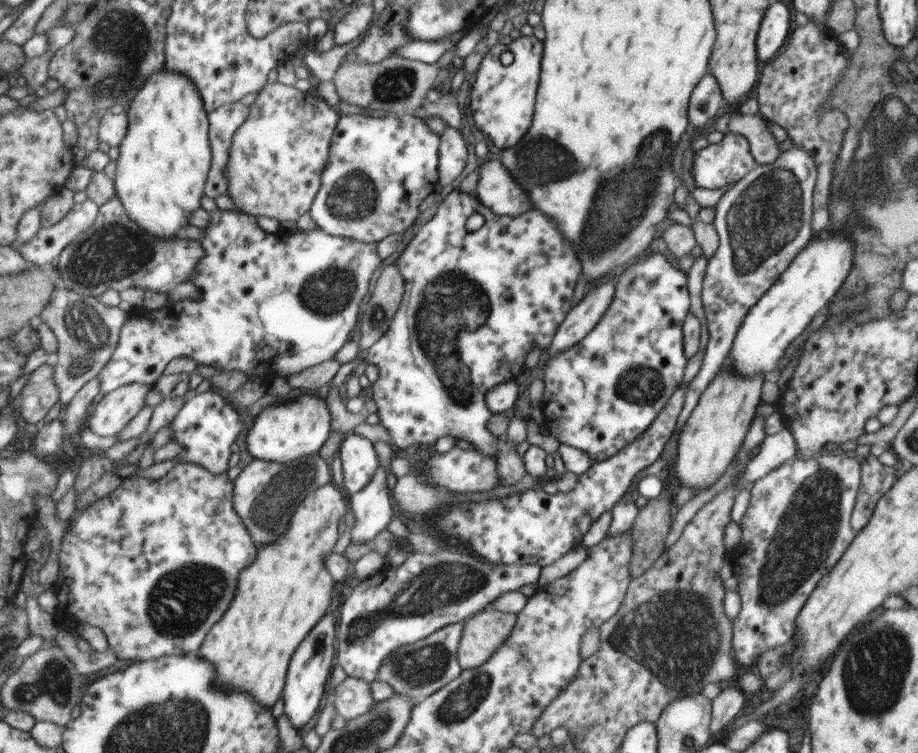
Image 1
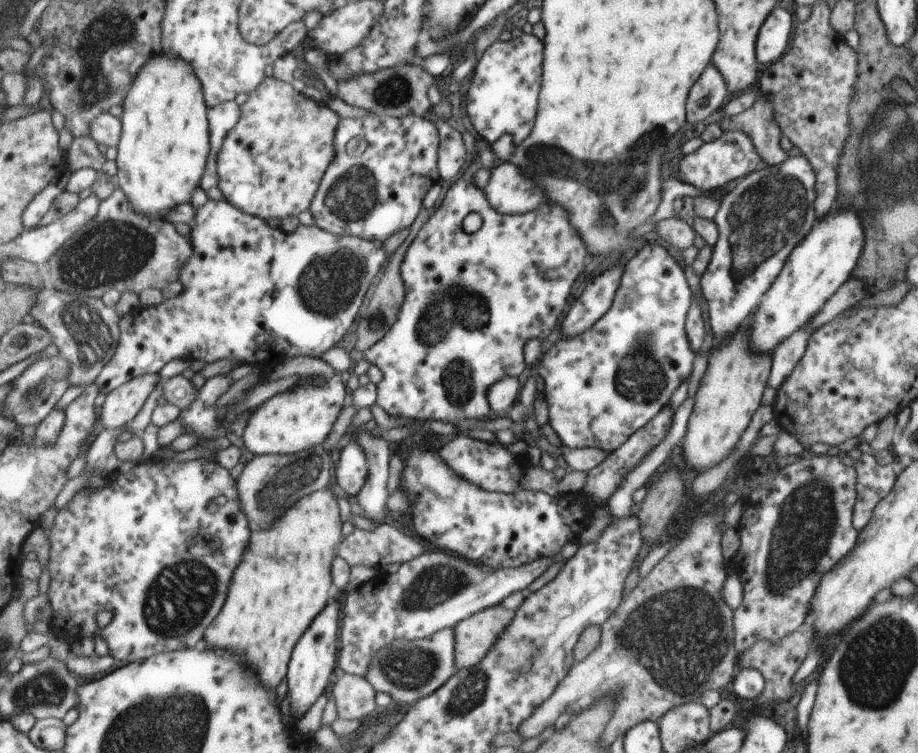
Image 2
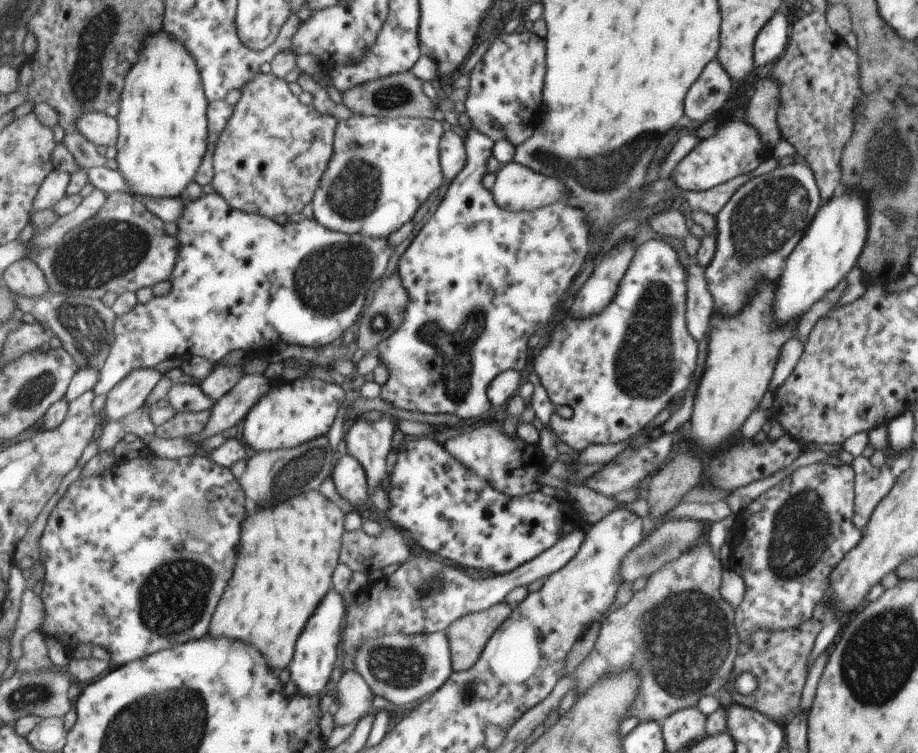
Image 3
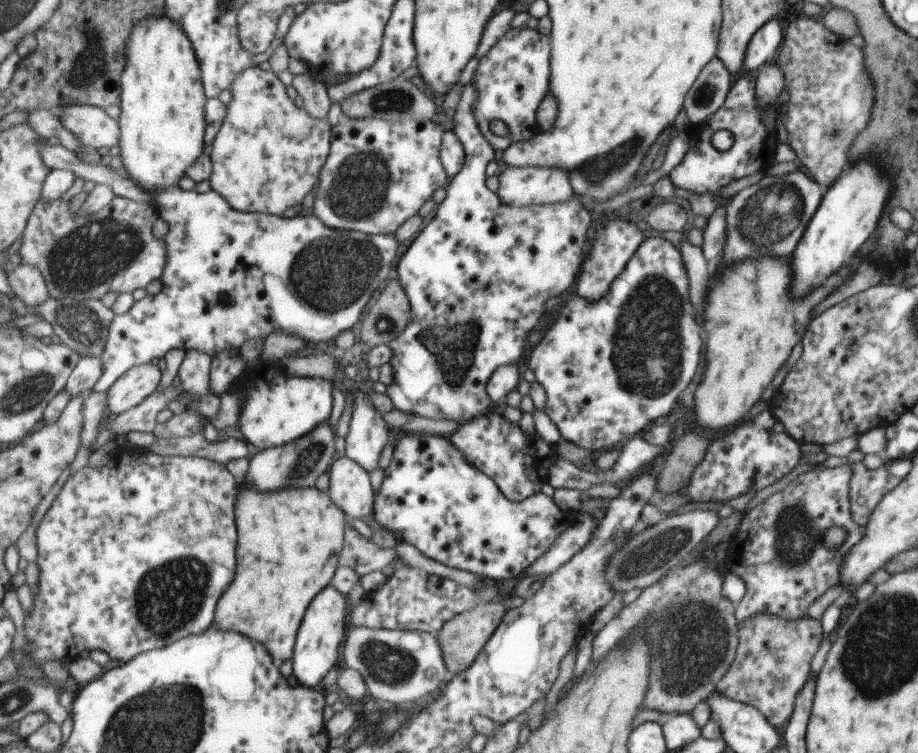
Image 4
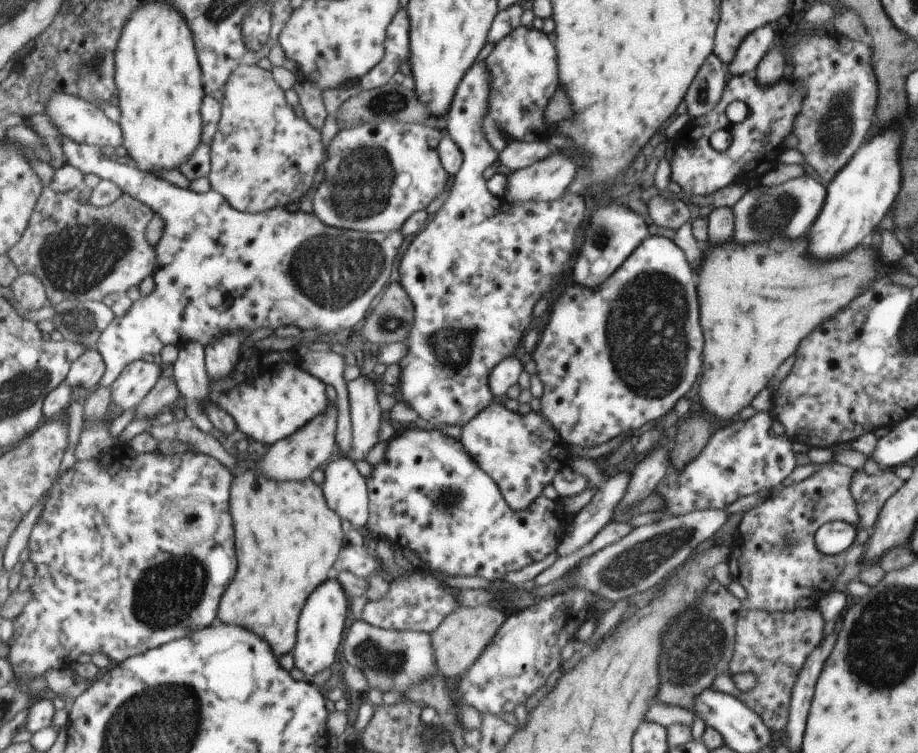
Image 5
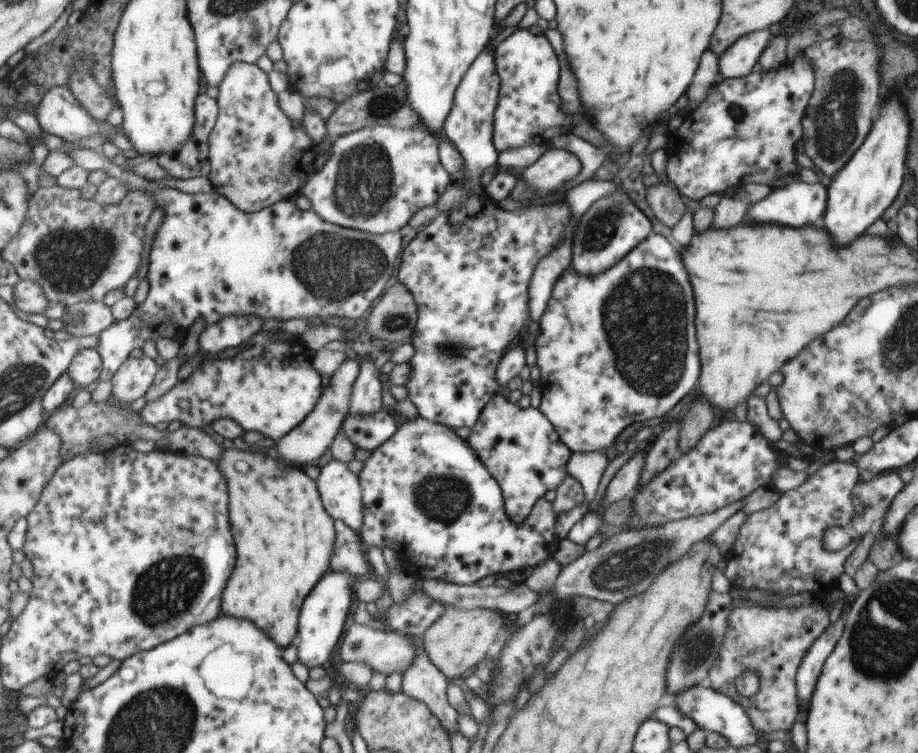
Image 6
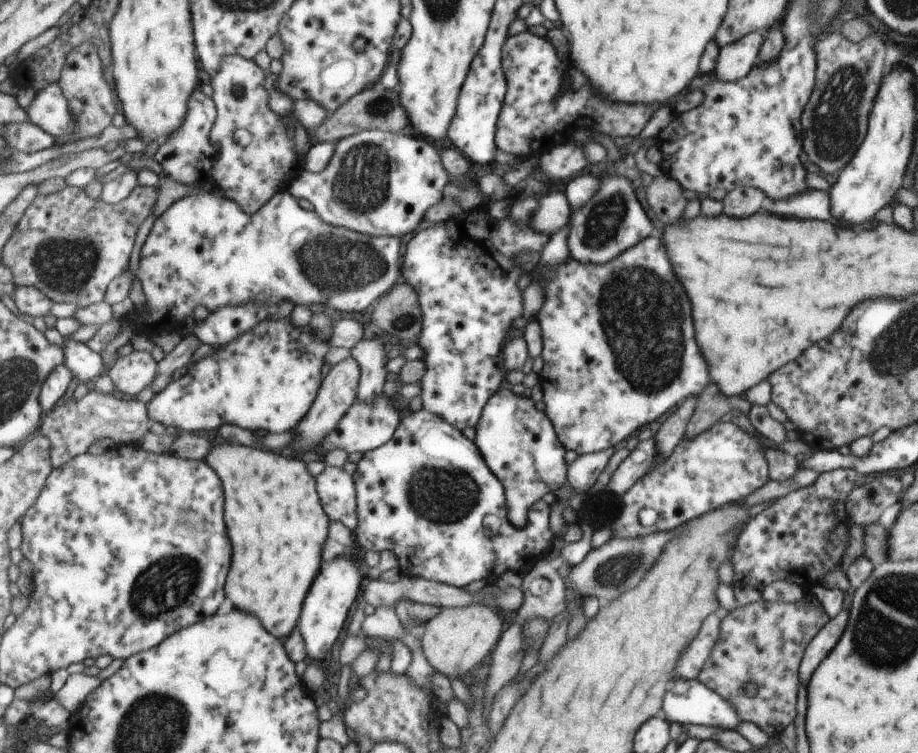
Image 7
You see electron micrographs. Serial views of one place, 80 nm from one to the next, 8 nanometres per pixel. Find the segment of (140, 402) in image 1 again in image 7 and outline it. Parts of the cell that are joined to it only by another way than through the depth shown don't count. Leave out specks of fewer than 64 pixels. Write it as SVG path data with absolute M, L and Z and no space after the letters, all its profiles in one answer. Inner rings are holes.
M134 350L119 357L109 374L117 390L135 397L149 384L153 384L158 373L158 363L150 352Z

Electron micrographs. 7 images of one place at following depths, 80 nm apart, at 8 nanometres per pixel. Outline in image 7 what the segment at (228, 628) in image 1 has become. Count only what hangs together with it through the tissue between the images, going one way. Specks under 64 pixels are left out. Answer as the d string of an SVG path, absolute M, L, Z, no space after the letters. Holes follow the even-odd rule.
M217 444L210 448L206 460L225 480L225 520L229 520L229 538L233 540L233 572L229 572L227 596L239 610L251 612L278 639L287 638L298 626L302 608L315 576L320 574L321 550L329 536L332 521L323 510L316 478L311 476L307 463L283 454L263 452L261 448Z

